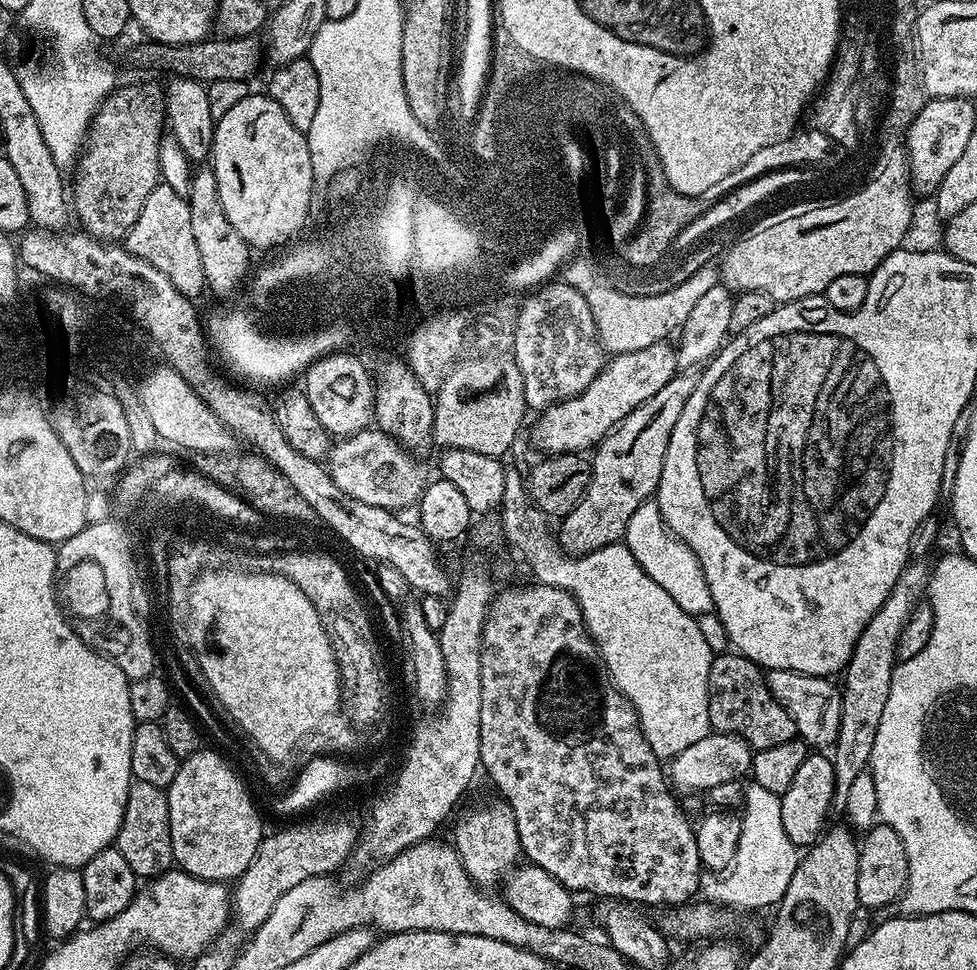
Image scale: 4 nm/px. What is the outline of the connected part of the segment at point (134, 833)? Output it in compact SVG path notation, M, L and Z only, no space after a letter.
M133 779L132 785L128 787L126 806L114 846L120 851L122 858L126 858L130 870L134 870L137 878L155 878L173 867L170 806L165 789L150 786L150 782Z

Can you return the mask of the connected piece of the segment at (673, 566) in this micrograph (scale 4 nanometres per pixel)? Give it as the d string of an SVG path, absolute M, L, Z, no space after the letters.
M655 499L646 501L642 506L638 506L638 510L634 510L628 528L624 531L623 543L628 545L630 554L638 558L639 565L646 570L646 574L650 575L658 586L662 586L688 613L699 616L713 609L710 590L706 585L700 563L692 551L682 541L676 539L664 525L664 519Z

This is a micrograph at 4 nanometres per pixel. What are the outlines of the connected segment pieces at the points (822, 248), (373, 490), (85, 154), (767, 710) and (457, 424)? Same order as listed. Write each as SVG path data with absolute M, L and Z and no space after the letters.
M890 154L888 168L880 171L880 180L876 180L876 184L872 184L872 188L868 188L868 192L864 192L864 196L856 196L856 200L848 200L847 204L840 204L840 208L809 211L804 214L798 214L798 218L786 218L785 220L769 223L762 230L762 234L752 235L752 240L740 236L738 241L741 247L738 248L736 246L736 253L728 256L726 278L722 283L725 288L733 293L761 292L762 294L770 294L770 298L777 302L791 302L794 300L805 300L807 296L820 296L826 290L826 286L830 286L830 282L834 282L834 278L842 278L842 274L862 274L863 276L871 274L891 252L896 251L900 247L902 236L905 234L907 227L910 226L911 218L912 215L908 208L908 192L904 192L904 163L900 161L900 156Z
M367 428L339 439L326 456L326 467L335 485L358 502L366 502L366 506L401 510L411 504L413 507L428 483L423 466L413 463L409 456L391 436L380 429Z
M132 84L129 88L117 87L96 109L96 114L88 126L86 143L75 165L76 185L71 185L70 200L74 205L75 215L77 212L84 223L81 224L83 231L101 242L123 241L134 222L138 222L138 214L142 214L142 206L146 198L150 198L150 190L154 190L157 184L161 183L160 142L166 132L164 98L165 93L161 89L159 92L148 84Z
M735 650L713 655L708 683L708 709L711 731L732 732L740 736L755 751L770 746L782 746L782 742L797 739L794 718L770 694L768 681L760 665L747 660Z
M505 374L498 382L489 388L484 385L478 394L473 395L473 400L459 404L452 400L447 404L444 400L437 399L432 414L432 434L435 443L449 448L474 450L474 454L503 457L503 452L512 448L520 427L524 424L524 387L519 374Z

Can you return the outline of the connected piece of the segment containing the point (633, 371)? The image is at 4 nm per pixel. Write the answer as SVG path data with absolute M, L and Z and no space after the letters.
M668 342L646 346L642 350L618 352L603 365L599 373L580 395L561 400L539 413L532 428L532 444L544 454L580 454L596 445L621 424L646 398L658 394L666 382L676 375L676 348Z

